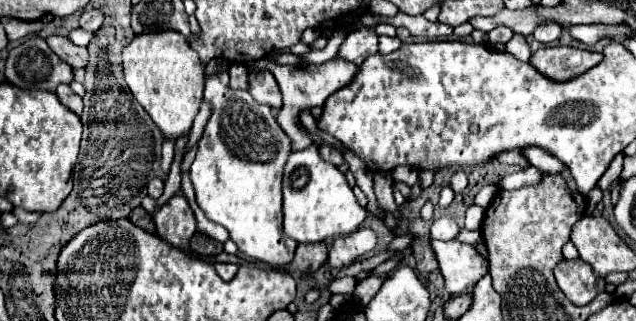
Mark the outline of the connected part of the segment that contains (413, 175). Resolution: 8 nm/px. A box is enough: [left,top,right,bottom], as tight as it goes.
[391,165,418,185]

